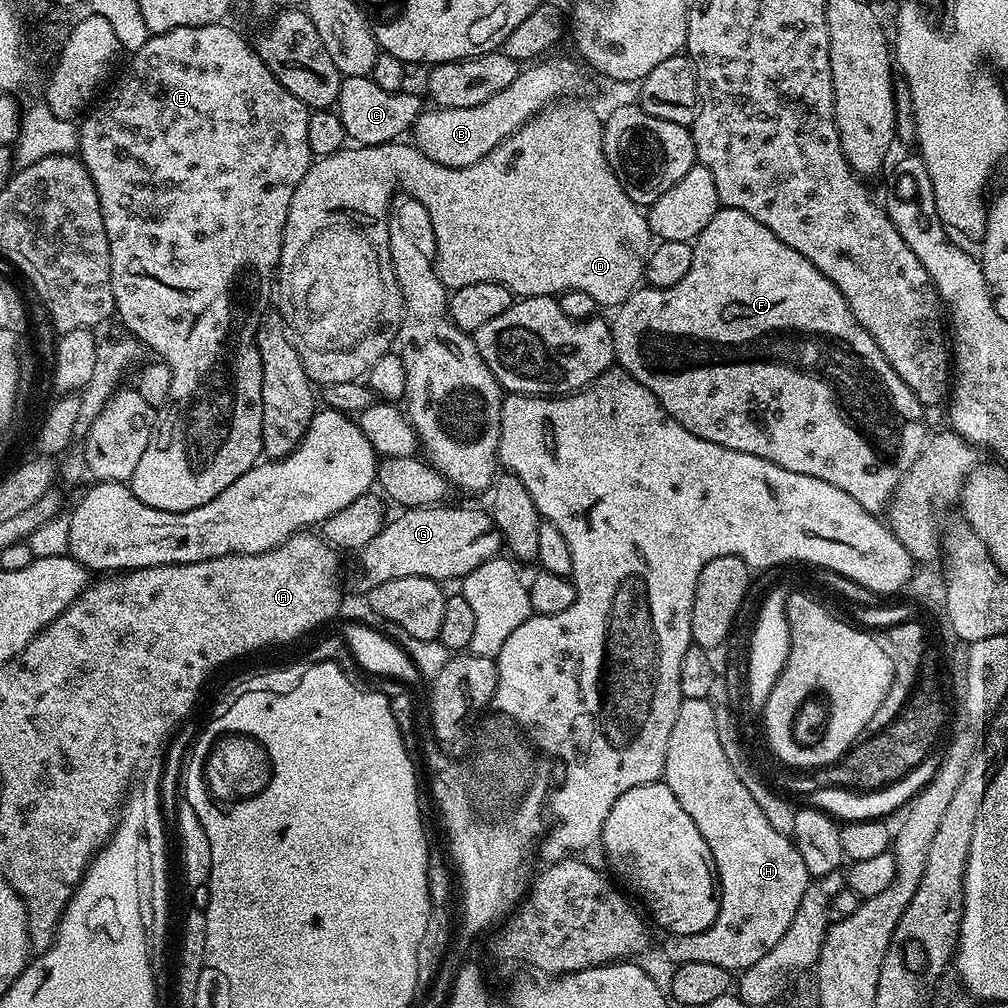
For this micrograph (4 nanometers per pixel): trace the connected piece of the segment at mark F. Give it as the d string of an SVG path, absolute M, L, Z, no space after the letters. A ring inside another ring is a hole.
M721 207L706 222L695 240L691 241L692 261L686 275L674 282L674 286L666 286L649 290L641 286L626 298L623 304L615 309L616 320L612 324L612 337L616 351L616 364L623 371L629 372L671 416L675 418L690 434L698 434L698 438L706 438L706 442L714 442L718 446L726 446L730 450L738 450L742 454L754 454L758 458L766 458L766 462L774 462L774 466L782 466L782 470L794 470L794 474L810 474L810 478L822 478L822 482L830 482L830 486L838 486L838 490L846 490L858 506L867 512L880 514L887 509L892 492L913 471L919 461L920 453L926 448L924 436L925 405L918 402L914 390L898 378L894 366L886 362L886 354L878 350L878 342L870 338L866 326L854 318L846 298L802 254L795 252L782 238L770 234L762 222L754 222L750 214L742 210Z

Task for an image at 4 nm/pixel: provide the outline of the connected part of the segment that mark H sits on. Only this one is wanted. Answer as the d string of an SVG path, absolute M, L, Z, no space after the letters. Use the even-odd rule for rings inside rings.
M681 699L678 718L674 718L674 730L670 730L670 742L666 746L662 780L670 786L674 798L678 799L682 810L690 815L694 826L698 826L699 833L710 846L720 889L720 910L715 922L698 934L669 935L664 944L664 956L672 966L686 962L711 962L713 966L722 966L730 973L739 974L778 946L782 934L786 934L786 926L790 926L790 922L794 922L794 914L798 914L798 902L802 902L802 894L806 894L810 877L806 862L802 862L802 854L798 854L791 836L778 834L778 830L766 822L762 806L750 798L750 790L746 790L738 774L734 774L734 766L730 766L726 758L725 741L720 740L719 723L716 704L711 699Z

